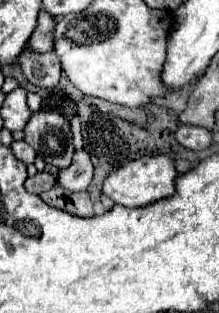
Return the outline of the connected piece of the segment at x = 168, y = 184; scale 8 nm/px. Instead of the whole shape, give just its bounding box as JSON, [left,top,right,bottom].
[103,154,177,208]

